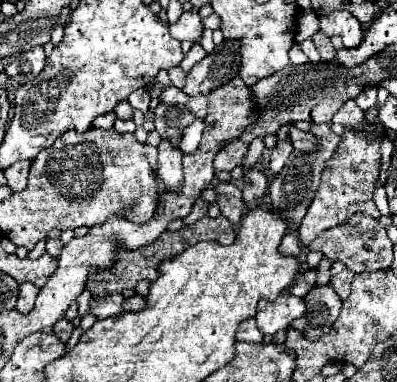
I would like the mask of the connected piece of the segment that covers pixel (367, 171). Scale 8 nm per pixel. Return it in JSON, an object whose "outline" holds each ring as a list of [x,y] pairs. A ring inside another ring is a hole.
{"outline":[[[346,128],[334,156],[326,162],[322,170],[322,184],[316,190],[316,196],[300,224],[298,238],[304,246],[310,246],[318,234],[324,230],[346,222],[354,212],[364,212],[372,218],[380,218],[372,196],[378,182],[378,168],[380,168],[380,140],[372,138],[364,130],[350,130]]]}

